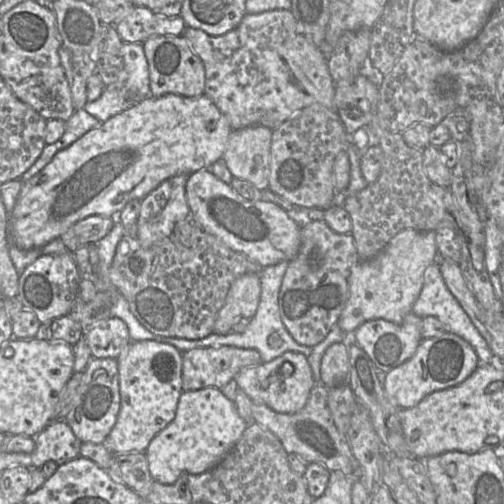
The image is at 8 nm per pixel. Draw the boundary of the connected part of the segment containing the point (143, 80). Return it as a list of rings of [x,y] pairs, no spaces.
[[[123,43],[124,68],[118,80],[83,109],[101,123],[135,106],[150,95],[149,65],[142,43]]]

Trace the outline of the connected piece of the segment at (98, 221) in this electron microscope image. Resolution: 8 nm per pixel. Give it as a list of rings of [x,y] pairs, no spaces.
[[[93,215],[72,225],[60,239],[68,251],[74,253],[82,246],[95,245],[113,228],[116,217]]]

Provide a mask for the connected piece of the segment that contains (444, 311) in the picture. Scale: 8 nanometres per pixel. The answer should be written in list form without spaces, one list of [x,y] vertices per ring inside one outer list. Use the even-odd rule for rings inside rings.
[[[438,260],[426,269],[423,287],[418,299],[412,307],[412,312],[421,318],[427,316],[438,318],[446,326],[447,332],[460,336],[474,348],[479,364],[491,363],[494,366],[503,366],[503,361],[494,356],[486,340],[474,326],[458,300],[449,291],[440,271]]]

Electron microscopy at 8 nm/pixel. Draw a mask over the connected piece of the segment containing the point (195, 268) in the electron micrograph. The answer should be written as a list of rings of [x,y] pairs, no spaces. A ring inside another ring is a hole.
[[[194,223],[191,245],[184,247],[165,238],[149,248],[143,248],[136,238],[124,235],[117,245],[109,271],[113,288],[127,300],[129,309],[138,321],[154,334],[188,340],[198,340],[214,333],[218,312],[223,307],[231,284],[247,273],[260,274],[263,267],[244,254],[221,243]]]

